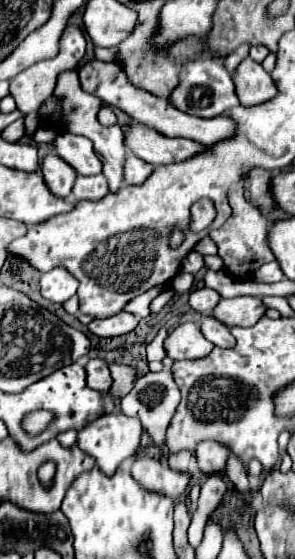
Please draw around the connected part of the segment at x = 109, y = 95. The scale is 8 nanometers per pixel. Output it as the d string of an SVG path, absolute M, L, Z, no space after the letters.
M94 59L94 61L86 63L78 71L78 75L80 75L80 87L84 91L100 97L102 101L106 101L112 107L118 107L118 109L126 111L134 121L144 123L144 125L164 133L166 137L184 137L184 139L192 139L192 141L198 141L198 143L204 143L204 145L210 147L210 145L216 145L224 139L230 139L236 133L236 123L226 115L212 117L212 119L200 119L200 117L188 115L188 113L172 107L172 103L168 99L154 97L148 91L142 91L142 89L134 87L128 81L128 77L124 75L124 69L118 63L106 63L106 61Z

